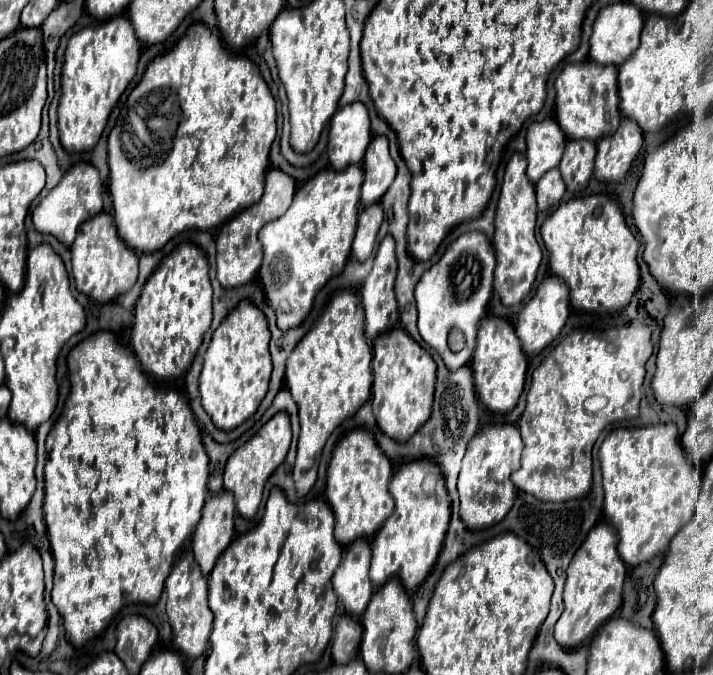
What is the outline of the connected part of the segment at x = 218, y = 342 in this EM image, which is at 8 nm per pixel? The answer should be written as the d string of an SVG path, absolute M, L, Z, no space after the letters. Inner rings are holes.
M248 300L240 302L240 306L224 318L220 328L216 328L200 374L202 408L208 412L216 428L234 430L258 410L268 392L272 372L268 342L270 330L266 316Z

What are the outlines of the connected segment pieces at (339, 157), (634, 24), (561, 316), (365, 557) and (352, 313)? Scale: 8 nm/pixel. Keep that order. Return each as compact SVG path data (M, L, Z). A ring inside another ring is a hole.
M354 102L340 108L330 122L328 156L336 170L362 162L362 154L370 144L370 118L364 104Z
M616 2L600 10L590 36L590 58L598 64L614 64L620 66L626 58L632 56L632 52L638 48L640 32L644 28L644 16L642 10L638 10L632 2Z
M548 276L536 290L536 294L532 296L532 300L520 310L514 328L516 334L520 338L522 350L526 354L540 354L548 344L552 344L560 330L564 328L566 320L568 320L568 308L570 308L570 298L568 298L568 286L556 278L556 276Z
M360 538L352 546L348 546L332 578L334 590L340 602L344 604L344 610L356 618L362 616L362 610L366 610L374 594L368 570L370 570L370 544Z
M342 290L330 300L326 312L316 320L312 330L296 344L286 360L284 386L298 404L302 428L298 440L298 456L292 470L298 496L304 496L312 490L322 448L332 430L346 418L352 418L370 398L371 361L372 347L364 336L360 296L356 290Z

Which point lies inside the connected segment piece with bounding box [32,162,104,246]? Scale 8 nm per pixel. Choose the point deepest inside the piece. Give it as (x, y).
(78, 197)

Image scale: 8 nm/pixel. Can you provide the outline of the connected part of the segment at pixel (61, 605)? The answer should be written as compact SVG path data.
M98 332L78 344L70 356L68 356L68 366L70 366L70 380L72 380L72 390L70 398L64 404L64 410L56 424L52 426L48 440L46 440L46 450L48 450L48 460L46 460L46 494L44 494L44 518L48 526L48 538L52 546L52 556L54 556L54 588L52 588L52 602L56 604L62 620L64 620L64 630L66 630L66 640L74 646L80 648L88 640L96 638L100 632L108 628L112 622L114 614L126 606L126 604L156 604L160 600L164 580L170 574L170 568L174 564L174 558L180 550L180 546L194 534L194 528L200 520L202 506L208 496L208 454L202 444L202 432L196 424L196 418L190 410L188 400L170 388L158 388L154 386L142 368L138 366L136 356L122 346L114 334L110 332Z

